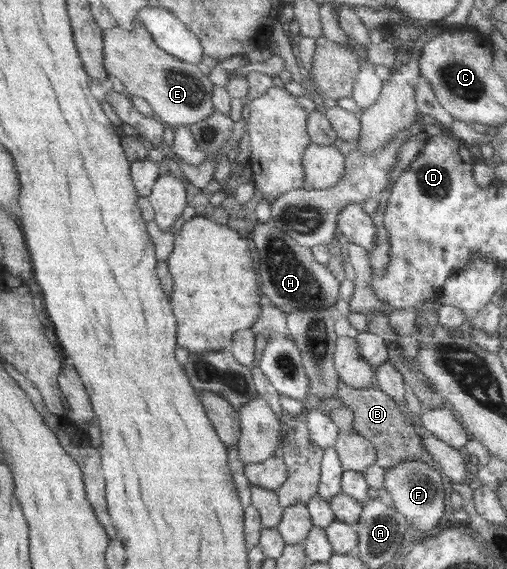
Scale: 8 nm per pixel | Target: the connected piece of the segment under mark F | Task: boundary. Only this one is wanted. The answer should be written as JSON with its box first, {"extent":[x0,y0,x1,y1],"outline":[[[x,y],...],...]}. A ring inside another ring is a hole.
{"extent":[385,460,445,533],"outline":[[[404,460],[397,466],[386,471],[385,490],[387,490],[387,499],[393,506],[402,512],[409,520],[411,526],[418,531],[427,533],[439,526],[441,518],[445,516],[445,484],[443,476],[439,474],[439,469],[431,466],[422,460]]]}

